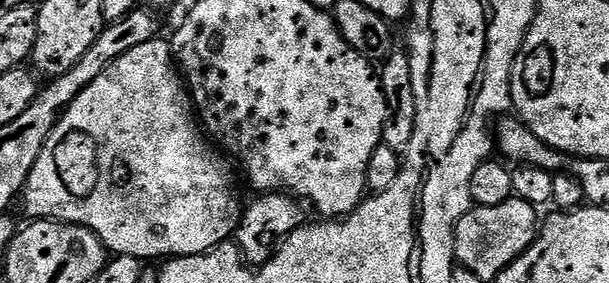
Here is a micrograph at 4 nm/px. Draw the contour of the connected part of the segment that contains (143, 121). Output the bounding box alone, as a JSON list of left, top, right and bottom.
[22,36,242,260]

